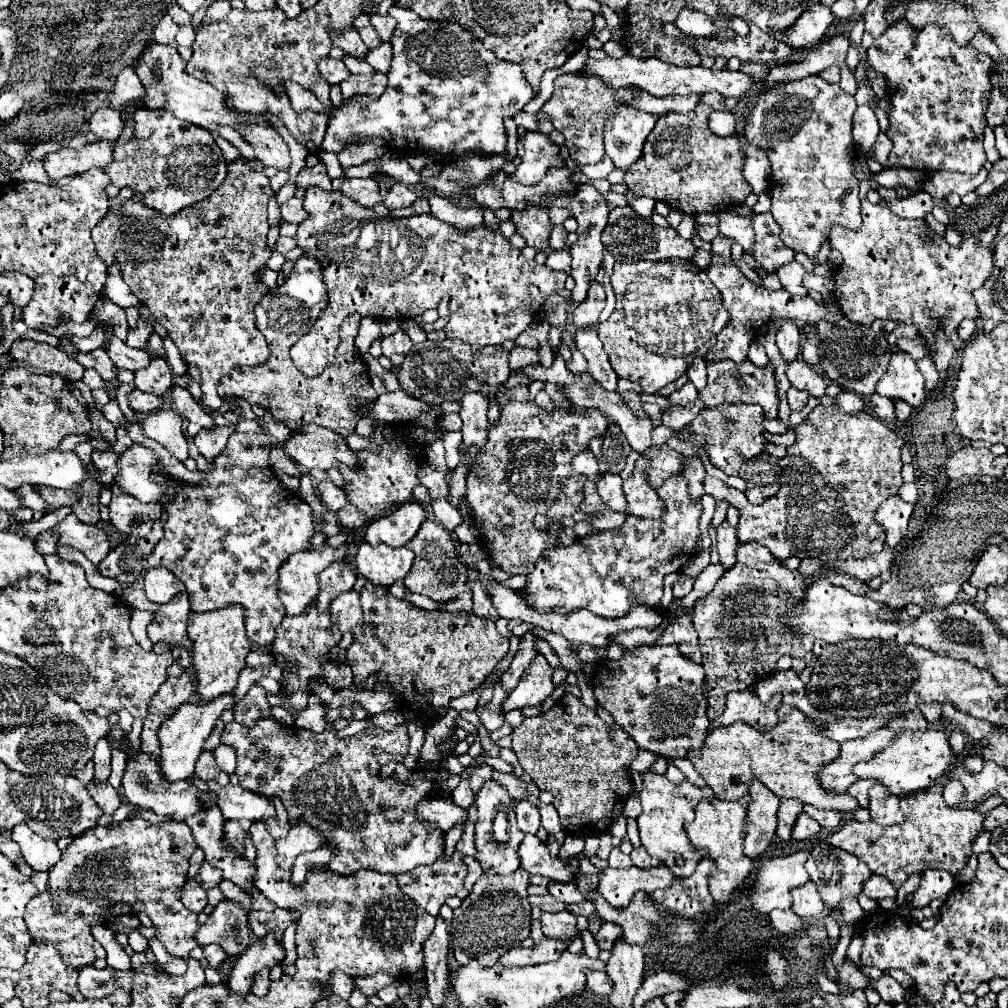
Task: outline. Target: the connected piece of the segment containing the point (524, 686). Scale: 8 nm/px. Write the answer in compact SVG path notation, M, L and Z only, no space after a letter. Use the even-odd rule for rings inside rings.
M536 656L502 708L504 712L510 712L524 706L540 706L552 694L552 690L552 668L544 656Z

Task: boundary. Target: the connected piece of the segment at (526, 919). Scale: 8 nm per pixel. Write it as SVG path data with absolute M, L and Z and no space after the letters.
M524 868L508 876L482 876L472 894L454 910L454 920L450 922L450 948L460 966L470 960L482 966L494 966L496 960L520 946L522 940L530 936L530 902L526 888L530 884L530 874Z

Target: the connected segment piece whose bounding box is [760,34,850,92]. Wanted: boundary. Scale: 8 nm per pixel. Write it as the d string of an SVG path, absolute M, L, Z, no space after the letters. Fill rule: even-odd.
M838 34L826 42L820 42L814 50L806 52L800 60L788 62L788 64L776 64L768 72L760 92L774 88L774 84L778 82L792 82L792 80L800 80L800 78L818 74L830 66L844 68L848 48L850 48L850 40L844 34Z

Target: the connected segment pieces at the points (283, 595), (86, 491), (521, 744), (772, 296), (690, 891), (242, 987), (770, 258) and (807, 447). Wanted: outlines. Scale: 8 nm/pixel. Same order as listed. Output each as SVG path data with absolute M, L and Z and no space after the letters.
M347 543L338 549L329 544L316 552L298 552L280 568L280 600L288 614L300 614L318 594L318 574L347 555Z
M82 480L74 490L56 490L56 488L38 488L38 494L44 498L46 502L46 510L44 514L48 512L54 512L62 506L70 506L72 512L78 516L78 520L82 520L84 524L98 524L100 522L100 512L98 512L98 496L100 496L100 486L94 482L94 480Z
M566 694L542 716L536 716L534 720L524 718L522 724L514 728L512 750L532 782L554 796L554 808L558 810L560 824L568 834L600 836L608 832L614 818L622 814L624 802L632 794L630 764L638 754L638 744L620 726L606 726L592 708L584 706L582 700L572 694Z
M728 264L728 266L716 266L716 268L706 268L704 272L708 272L708 278L712 280L712 284L716 284L716 288L722 292L722 300L724 300L724 308L730 312L730 324L718 334L718 342L716 346L712 346L706 354L708 362L716 362L716 360L724 360L730 358L736 364L744 362L748 358L748 348L750 342L768 332L770 324L776 320L792 320L798 318L802 322L838 322L842 318L846 318L844 310L834 308L834 306L826 306L826 304L818 304L814 302L810 296L794 296L788 290L768 290L764 286L758 286L754 282L750 282L746 276L742 276L742 272Z
M704 858L696 872L688 878L676 878L668 888L656 890L650 899L664 910L680 914L684 918L698 918L700 914L712 910L714 900L708 892L708 874L714 868L712 858Z
M266 936L258 942L254 942L252 948L248 948L236 960L232 976L228 980L228 988L236 990L236 992L242 992L242 994L250 992L252 976L260 968L272 968L282 960L284 960L284 946L274 936Z
M770 212L754 216L754 232L756 232L756 242L754 248L748 250L748 254L762 272L772 274L780 266L794 260L794 250L784 246L784 242L780 240L778 236L780 228L772 220Z
M816 406L808 418L796 426L796 442L788 448L788 456L780 460L782 476L780 476L780 492L766 502L754 506L746 500L746 496L726 486L720 478L706 476L704 492L710 494L716 502L724 500L730 506L740 510L740 526L736 530L740 542L756 540L764 544L778 560L786 560L790 556L796 558L820 558L822 562L846 560L846 558L864 558L868 554L882 552L884 548L884 530L876 524L876 508L890 496L896 496L902 478L900 478L900 448L902 440L896 436L892 428L888 428L882 420L868 412L846 414L836 406Z

